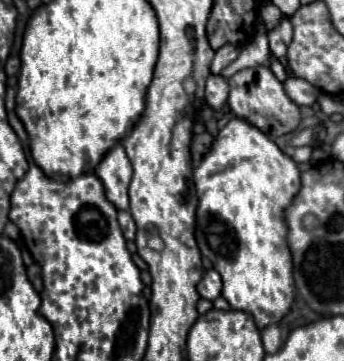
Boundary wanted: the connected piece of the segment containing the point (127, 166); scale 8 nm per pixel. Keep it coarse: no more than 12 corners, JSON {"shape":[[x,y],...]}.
{"shape":[[117,142],[97,164],[107,198],[129,208],[131,162]]}

